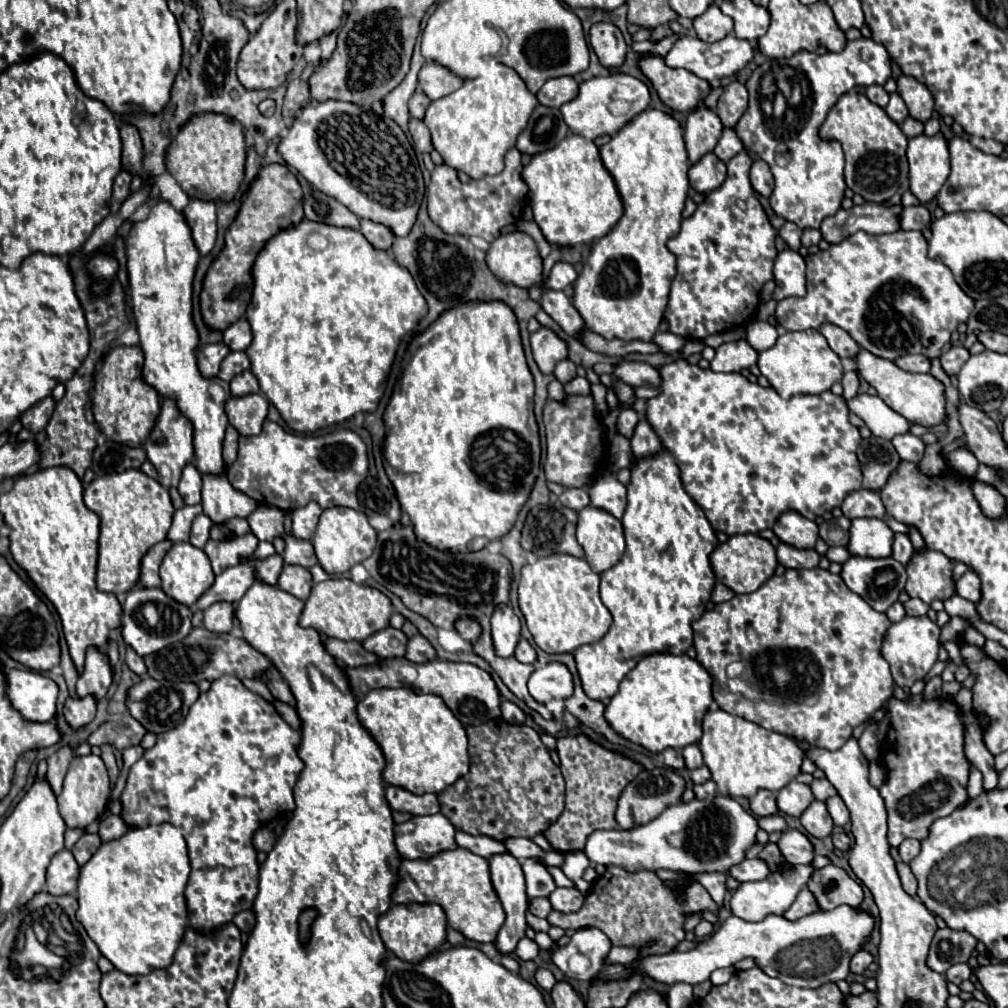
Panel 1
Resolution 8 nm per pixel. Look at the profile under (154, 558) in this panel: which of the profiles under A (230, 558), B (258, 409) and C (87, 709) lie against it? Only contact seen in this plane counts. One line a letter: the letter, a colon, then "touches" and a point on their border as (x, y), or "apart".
A: apart
B: apart
C: apart

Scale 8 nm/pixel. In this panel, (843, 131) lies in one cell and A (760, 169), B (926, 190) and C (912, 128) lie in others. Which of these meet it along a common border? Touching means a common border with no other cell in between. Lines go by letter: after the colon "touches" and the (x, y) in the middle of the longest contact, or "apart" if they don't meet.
A: apart
B: touches (907, 160)
C: touches (902, 131)

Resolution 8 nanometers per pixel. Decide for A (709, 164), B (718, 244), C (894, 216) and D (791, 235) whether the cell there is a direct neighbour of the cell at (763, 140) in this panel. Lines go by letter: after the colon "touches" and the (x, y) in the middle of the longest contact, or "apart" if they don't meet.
A: apart
B: touches (748, 154)
C: touches (827, 216)
D: touches (794, 224)

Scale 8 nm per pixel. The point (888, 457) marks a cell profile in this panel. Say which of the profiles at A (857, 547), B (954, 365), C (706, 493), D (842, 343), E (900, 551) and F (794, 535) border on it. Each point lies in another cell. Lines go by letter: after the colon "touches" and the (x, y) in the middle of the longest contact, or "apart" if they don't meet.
A: apart
B: apart
C: touches (859, 463)
D: apart
E: apart
F: apart

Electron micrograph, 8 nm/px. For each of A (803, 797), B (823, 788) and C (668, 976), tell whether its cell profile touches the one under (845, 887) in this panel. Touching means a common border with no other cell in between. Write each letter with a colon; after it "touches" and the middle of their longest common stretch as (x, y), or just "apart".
A: apart
B: apart
C: touches (838, 906)

